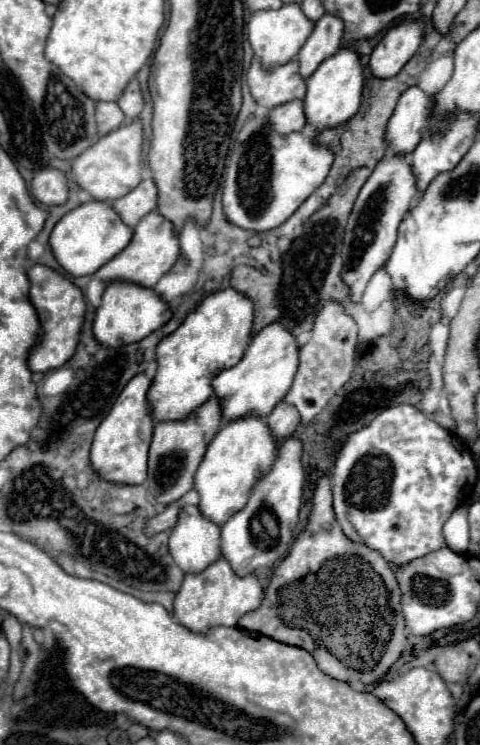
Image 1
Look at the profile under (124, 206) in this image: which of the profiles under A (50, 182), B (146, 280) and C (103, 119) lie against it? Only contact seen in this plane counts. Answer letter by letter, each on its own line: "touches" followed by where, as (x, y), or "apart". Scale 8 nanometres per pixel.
A: apart
B: touches (144, 216)
C: apart

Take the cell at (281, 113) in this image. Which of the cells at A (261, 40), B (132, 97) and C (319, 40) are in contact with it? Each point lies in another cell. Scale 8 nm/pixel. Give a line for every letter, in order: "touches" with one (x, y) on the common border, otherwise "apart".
A: apart
B: apart
C: apart

